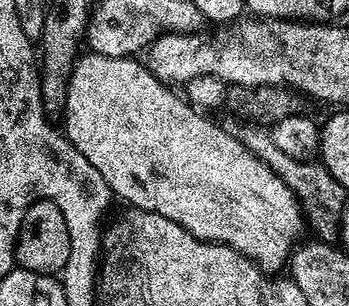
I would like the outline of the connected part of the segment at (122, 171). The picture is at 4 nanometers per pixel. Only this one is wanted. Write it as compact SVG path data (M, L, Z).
M91 52L77 57L76 65L72 68L72 75L68 78L66 104L62 115L62 121L64 121L62 130L67 137L68 143L74 148L78 148L78 152L82 152L82 156L86 156L86 160L90 160L90 164L94 164L94 168L98 168L98 172L102 172L102 180L106 180L106 184L112 189L113 195L119 201L121 198L122 201L128 202L124 204L127 204L129 207L137 210L149 210L158 216L166 216L166 220L174 220L174 224L186 228L186 232L190 232L195 238L201 238L203 242L223 242L224 245L234 248L234 252L249 258L265 274L269 276L279 275L283 271L280 269L283 266L285 269L286 263L289 261L294 249L294 243L297 241L295 238L303 230L306 230L304 215L300 212L300 202L290 192L288 185L268 165L262 160L258 160L258 156L250 153L235 138L233 133L229 132L227 134L222 127L215 126L208 118L203 118L205 115L199 109L189 105L179 93L175 94L175 89L169 88L164 82L157 79L143 61L136 61L140 60L137 60L135 57L107 58L101 54Z

